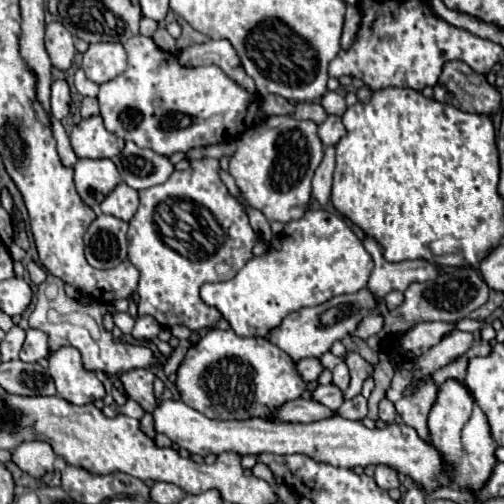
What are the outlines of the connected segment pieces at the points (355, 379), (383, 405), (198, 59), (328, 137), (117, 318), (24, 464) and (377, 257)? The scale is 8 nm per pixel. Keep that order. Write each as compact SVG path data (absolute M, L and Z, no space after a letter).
M350 350L348 354L346 354L346 366L350 368L350 376L352 376L352 380L350 380L350 388L344 392L345 400L350 400L350 398L354 398L354 396L358 396L360 394L360 388L362 388L362 382L374 372L372 370L372 366L358 354L358 352L354 352L354 350Z
M382 400L380 402L380 420L386 422L386 424L392 424L396 420L396 410L394 410L394 404L390 400Z
M210 40L206 44L194 44L178 52L178 60L182 66L218 66L222 68L232 80L236 80L244 90L256 94L254 80L244 72L240 60L228 40Z
M328 116L320 126L318 126L318 134L320 134L320 140L324 146L330 146L330 144L336 144L344 134L346 134L346 128L342 124L342 118L340 116Z
M116 312L112 313L111 315L115 326L120 328L124 335L130 335L135 324L135 317L123 312Z
M26 442L12 452L12 462L32 478L42 478L46 472L54 470L56 456L46 442Z
M364 240L366 252L374 260L374 270L368 280L368 290L376 296L382 298L390 290L404 290L410 282L422 282L422 280L432 280L434 276L440 274L440 268L436 264L430 264L426 260L404 260L400 264L392 264L384 260L382 248L372 240Z

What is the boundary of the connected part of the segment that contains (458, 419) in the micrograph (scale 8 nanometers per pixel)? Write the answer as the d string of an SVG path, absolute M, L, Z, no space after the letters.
M448 380L436 398L436 404L428 416L428 430L434 448L442 456L442 466L450 476L450 482L458 490L466 490L468 494L480 498L478 492L486 486L490 480L494 466L496 466L496 440L490 432L490 424L486 420L486 414L480 410L476 400L470 396L468 388L456 380Z

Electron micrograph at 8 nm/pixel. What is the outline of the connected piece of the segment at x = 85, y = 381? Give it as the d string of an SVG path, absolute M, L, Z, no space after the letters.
M60 348L54 352L54 356L48 358L48 372L56 382L58 394L76 406L102 400L106 394L94 372L82 368L82 360L74 348Z

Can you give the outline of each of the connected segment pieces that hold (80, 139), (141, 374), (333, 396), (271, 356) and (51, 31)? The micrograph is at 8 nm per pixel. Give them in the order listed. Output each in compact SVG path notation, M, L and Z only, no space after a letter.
M92 116L74 126L70 134L78 158L114 158L124 148L124 140L110 134L100 116Z
M134 370L122 376L126 394L136 402L140 402L140 406L146 412L154 412L158 408L158 400L154 398L154 392L152 392L152 382L154 382L154 374L150 370Z
M334 384L314 388L314 392L312 392L312 400L316 400L316 402L328 406L330 410L338 410L338 408L342 406L342 402L344 402L344 398L342 398L342 390L338 390Z
M210 330L206 332L196 346L192 346L182 364L178 366L176 388L182 394L182 402L208 418L218 420L246 420L246 418L268 418L270 410L276 406L294 400L304 390L302 378L296 374L294 360L286 356L278 346L270 344L266 338L240 338L234 330Z
M52 22L46 26L46 50L56 68L68 70L76 54L74 36L60 22Z

